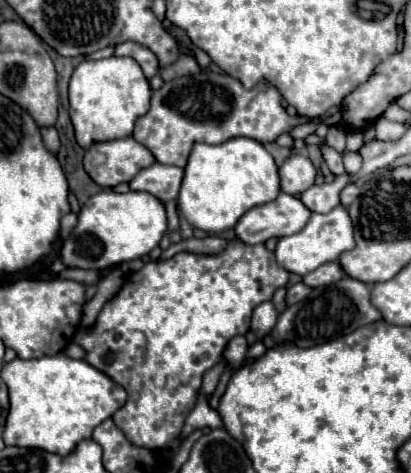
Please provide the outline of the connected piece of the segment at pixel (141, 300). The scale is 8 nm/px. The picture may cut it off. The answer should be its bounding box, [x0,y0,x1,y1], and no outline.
[73,239,289,449]

